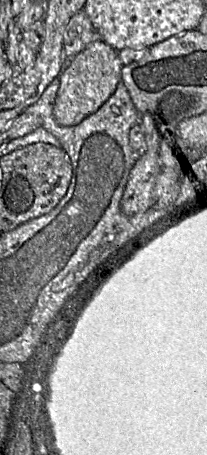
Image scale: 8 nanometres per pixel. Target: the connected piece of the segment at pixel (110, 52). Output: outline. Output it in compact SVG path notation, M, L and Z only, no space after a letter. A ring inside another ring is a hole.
M103 41L93 42L78 53L59 76L60 85L53 106L57 124L75 126L95 113L114 93L121 81L122 67L118 52Z

